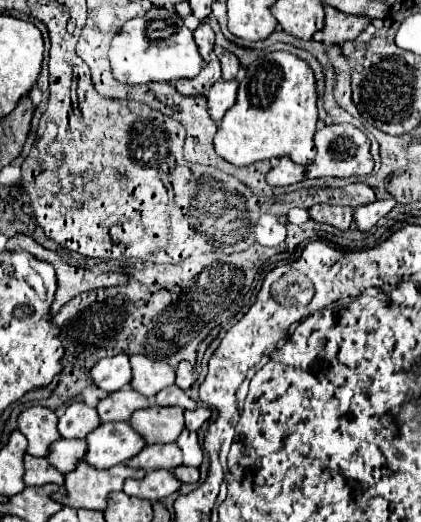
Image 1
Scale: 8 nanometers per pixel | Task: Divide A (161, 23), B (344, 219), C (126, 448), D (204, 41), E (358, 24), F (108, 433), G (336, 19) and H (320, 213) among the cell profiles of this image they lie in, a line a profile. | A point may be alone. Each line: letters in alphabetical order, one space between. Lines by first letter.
A
B H
C F
D
E G

